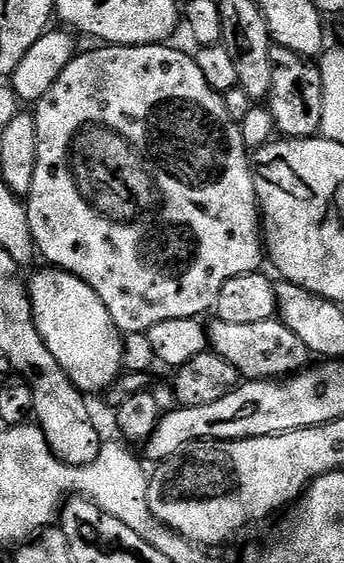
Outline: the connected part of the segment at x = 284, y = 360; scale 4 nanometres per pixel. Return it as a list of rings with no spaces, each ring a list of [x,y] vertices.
[[[219,319],[213,322],[213,325],[207,326],[211,352],[226,359],[226,363],[240,372],[241,378],[250,381],[283,379],[299,373],[310,364],[306,343],[302,343],[302,339],[298,339],[298,335],[294,335],[294,331],[290,331],[290,327],[286,327],[279,319],[262,323],[226,323]]]

